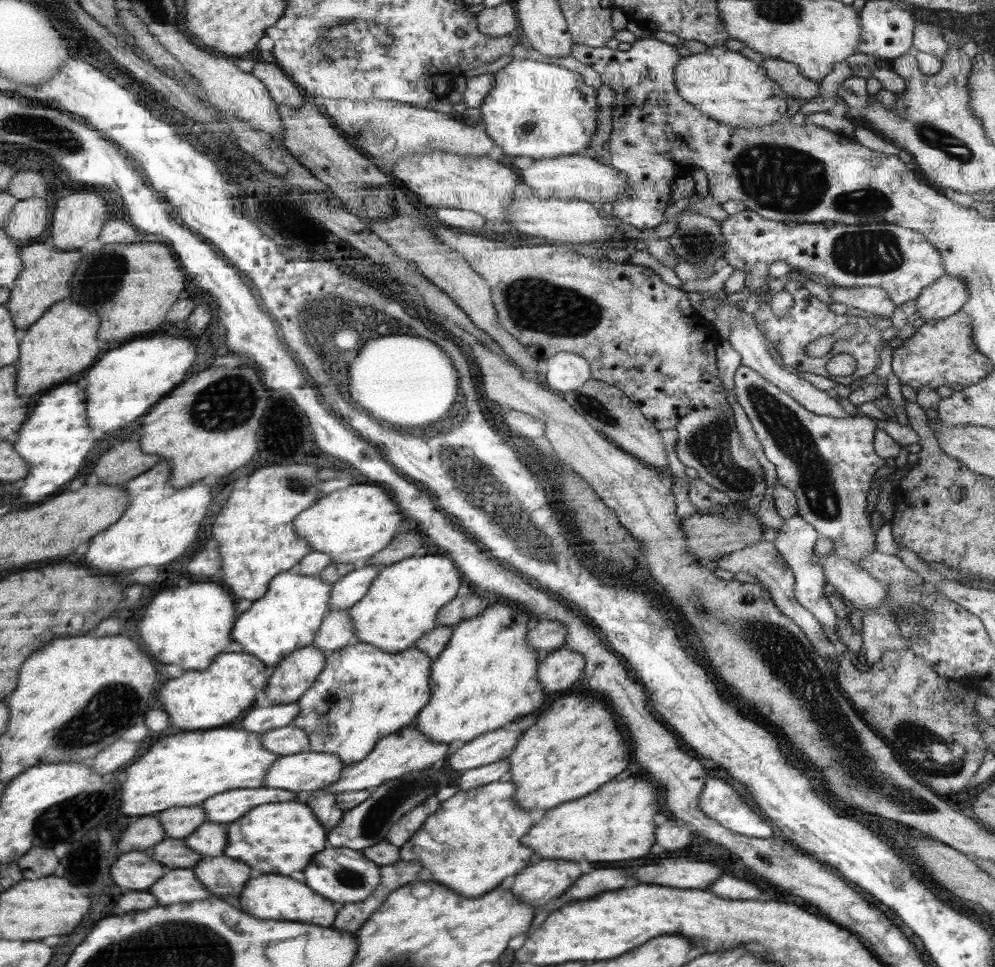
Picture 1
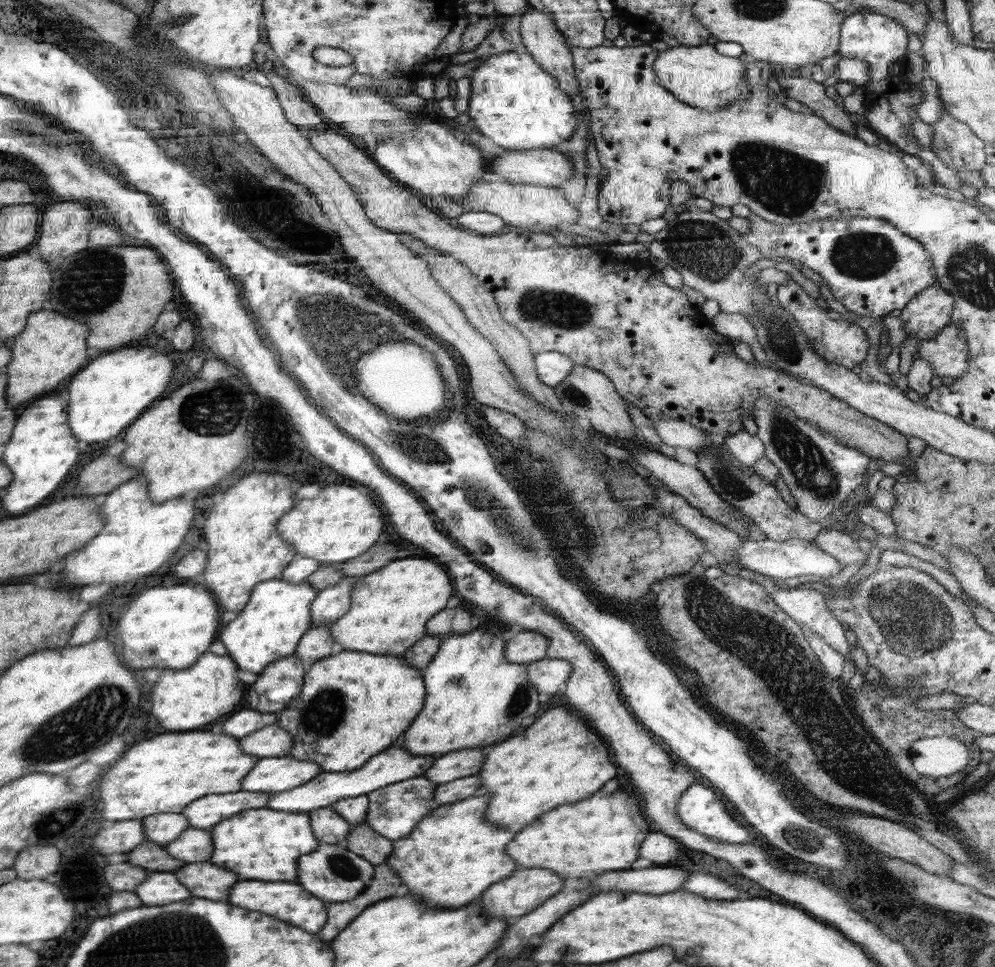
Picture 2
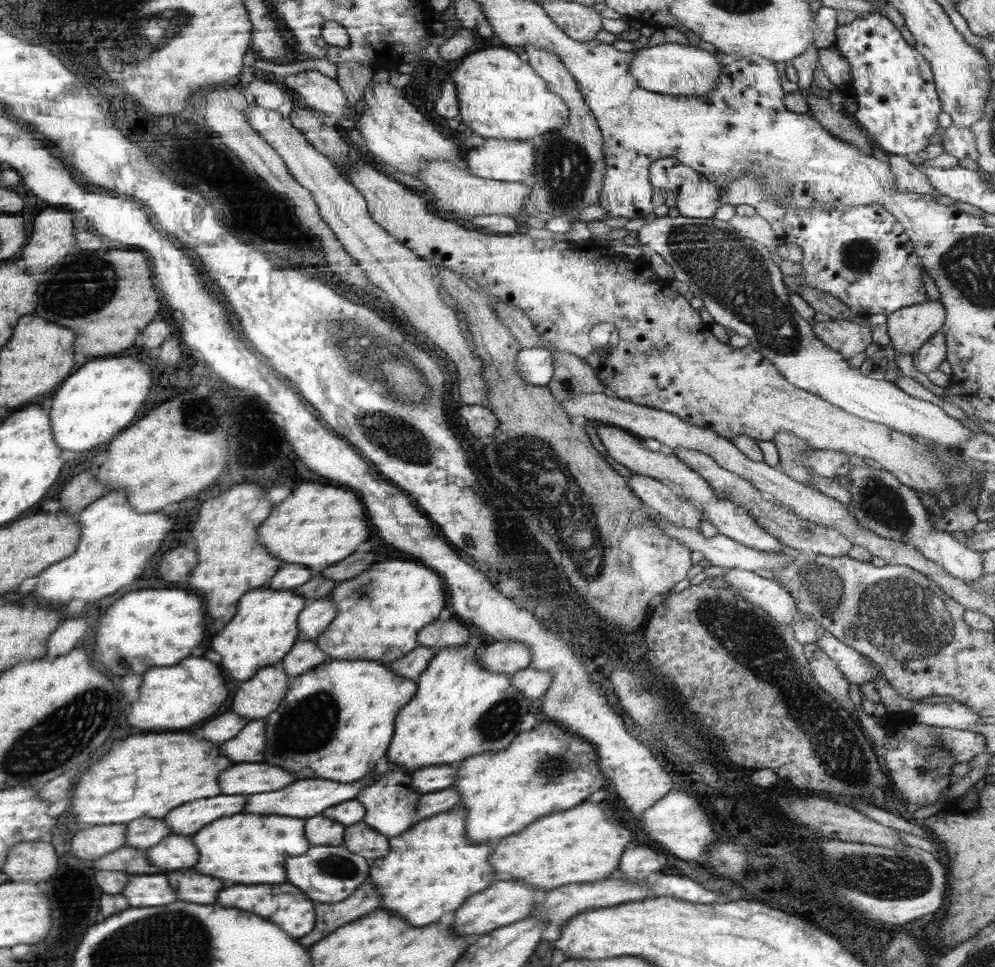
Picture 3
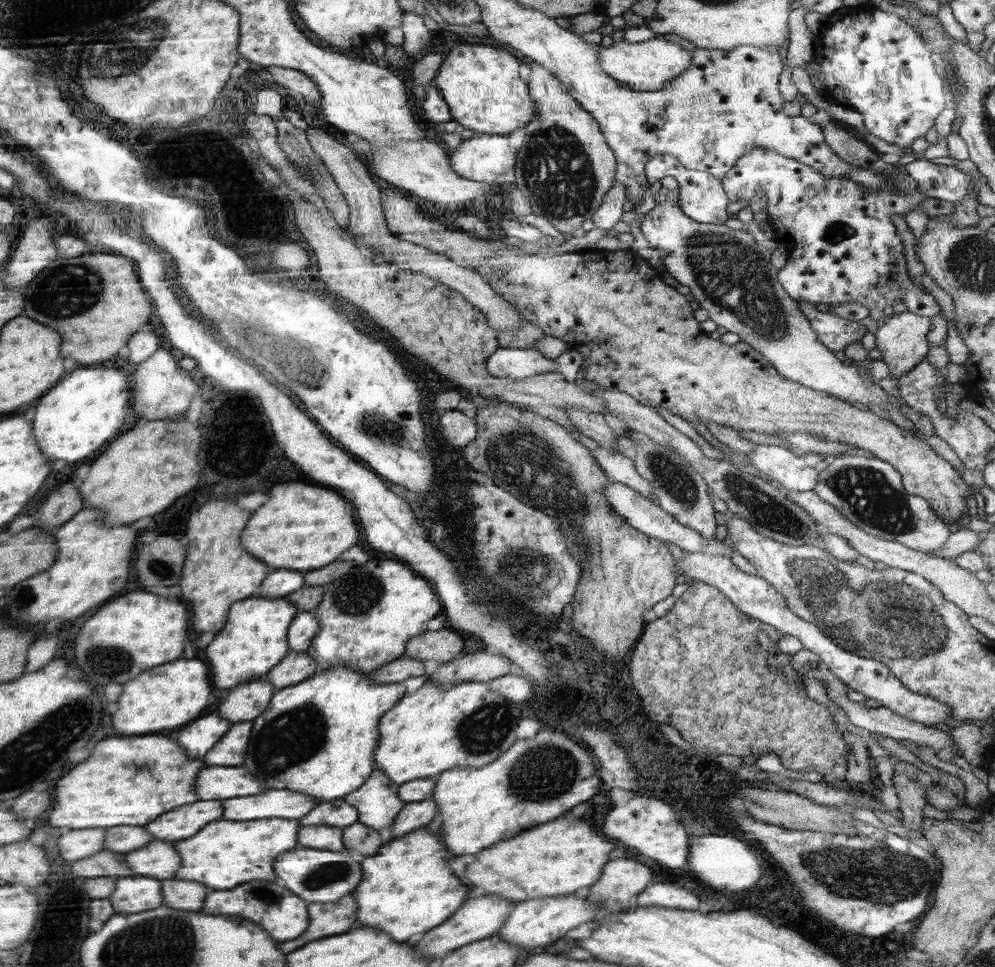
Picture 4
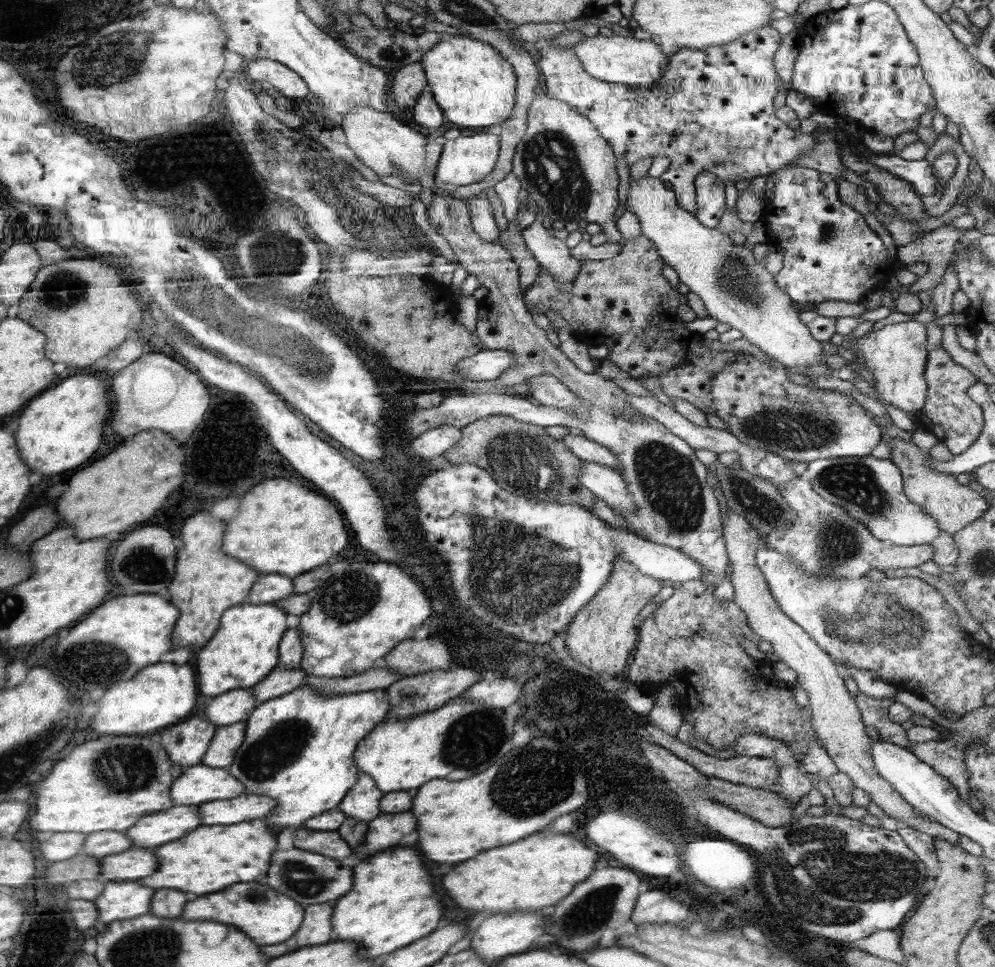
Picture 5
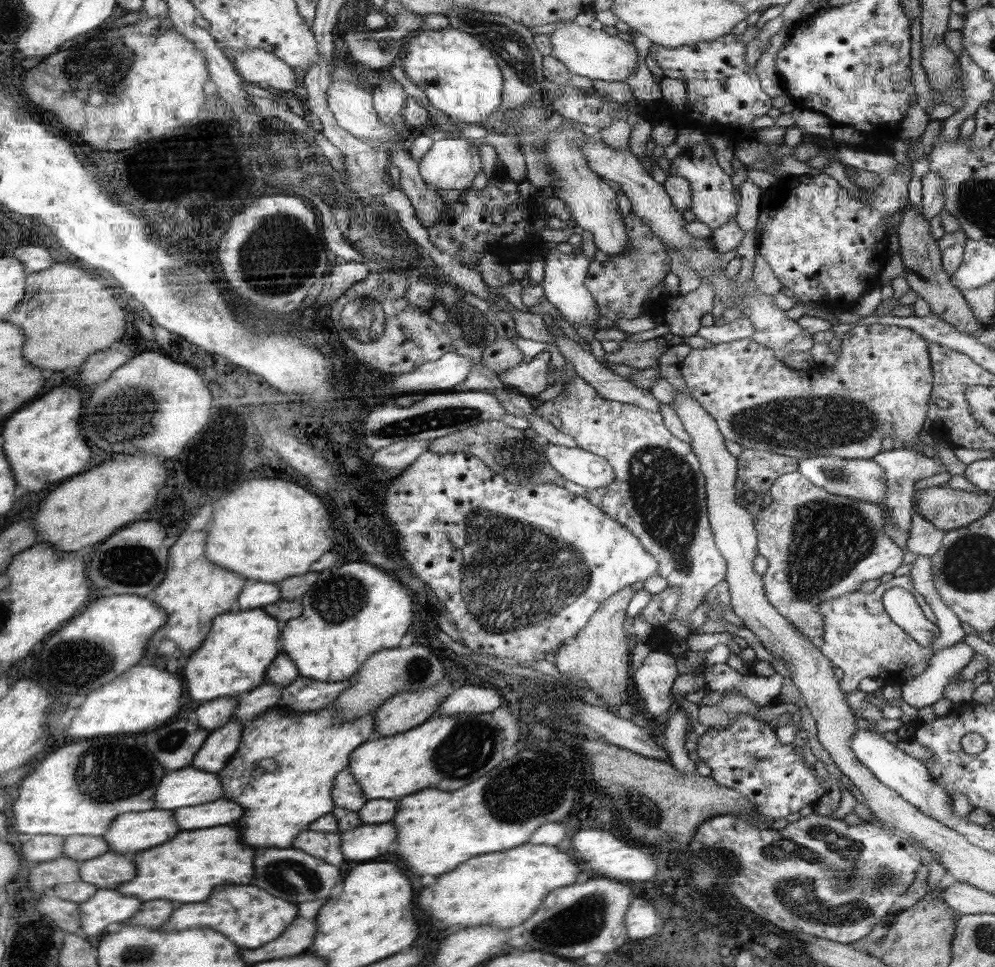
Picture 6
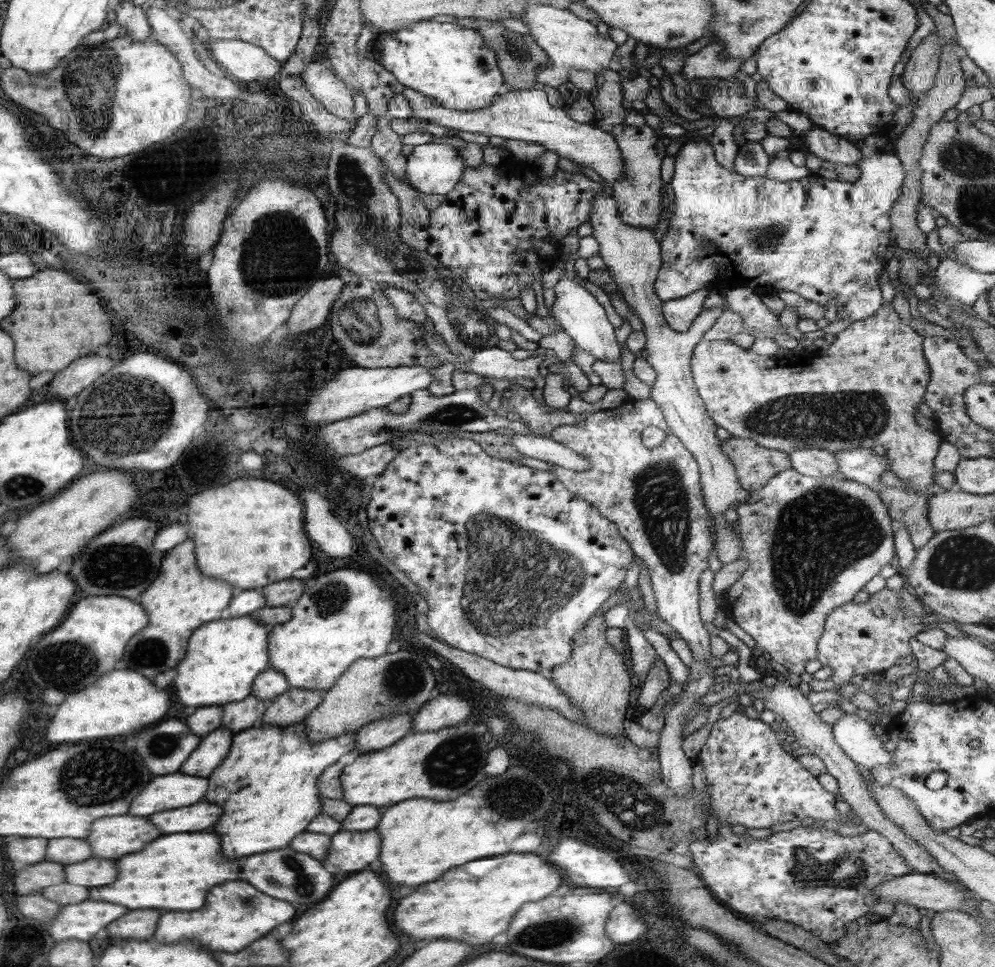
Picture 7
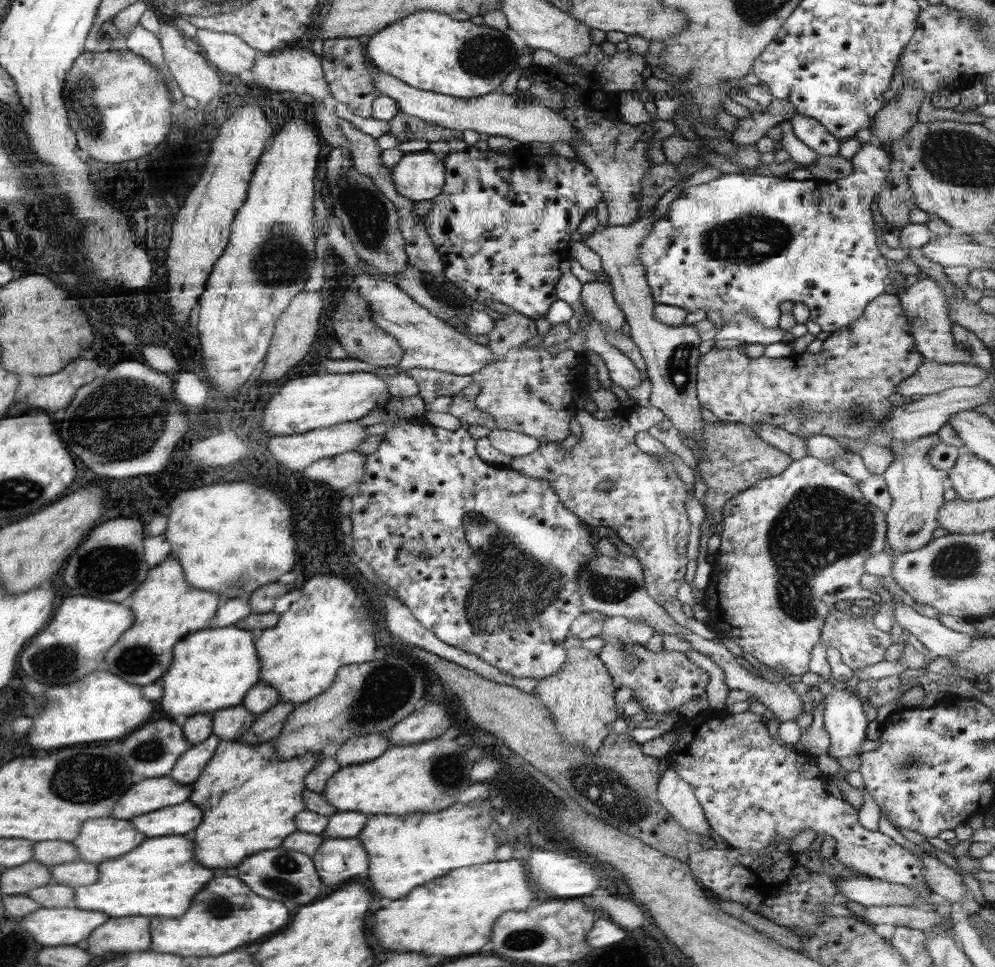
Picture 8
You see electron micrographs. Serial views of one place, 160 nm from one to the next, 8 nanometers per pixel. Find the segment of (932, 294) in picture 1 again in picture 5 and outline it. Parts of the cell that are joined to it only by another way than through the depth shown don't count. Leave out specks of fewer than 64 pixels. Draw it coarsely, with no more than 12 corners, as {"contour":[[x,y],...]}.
{"contour":[[888,324],[856,338],[888,404],[917,418],[928,385],[926,326]]}

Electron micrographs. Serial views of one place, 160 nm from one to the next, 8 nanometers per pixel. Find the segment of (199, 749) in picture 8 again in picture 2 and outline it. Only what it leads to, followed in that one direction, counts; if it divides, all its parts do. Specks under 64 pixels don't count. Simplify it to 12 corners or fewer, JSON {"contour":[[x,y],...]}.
{"contour":[[271,724],[244,738],[248,754],[286,756],[292,735]]}

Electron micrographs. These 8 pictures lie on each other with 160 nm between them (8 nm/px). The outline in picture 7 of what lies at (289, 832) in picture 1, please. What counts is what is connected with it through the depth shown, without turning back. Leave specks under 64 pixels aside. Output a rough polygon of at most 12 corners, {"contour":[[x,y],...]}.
{"contour":[[212,832],[168,834],[92,888],[130,910],[198,910],[238,860]]}

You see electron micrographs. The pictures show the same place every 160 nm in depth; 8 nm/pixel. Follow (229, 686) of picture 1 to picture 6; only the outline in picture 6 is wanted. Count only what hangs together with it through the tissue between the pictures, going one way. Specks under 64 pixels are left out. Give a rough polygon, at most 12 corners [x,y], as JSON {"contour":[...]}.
{"contour":[[136,666],[90,692],[68,734],[162,728],[184,684]]}

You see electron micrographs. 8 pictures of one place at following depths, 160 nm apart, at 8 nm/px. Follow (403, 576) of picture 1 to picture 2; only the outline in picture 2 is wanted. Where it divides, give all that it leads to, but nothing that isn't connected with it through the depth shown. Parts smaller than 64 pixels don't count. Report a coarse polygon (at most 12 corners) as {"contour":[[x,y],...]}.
{"contour":[[402,558],[356,578],[331,626],[342,650],[402,656],[455,594]]}

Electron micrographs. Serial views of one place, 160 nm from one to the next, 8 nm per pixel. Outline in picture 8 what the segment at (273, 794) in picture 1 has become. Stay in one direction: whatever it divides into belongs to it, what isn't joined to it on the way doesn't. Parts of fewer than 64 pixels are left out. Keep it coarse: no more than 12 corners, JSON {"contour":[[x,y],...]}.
{"contour":[[116,818],[84,822],[82,860],[124,856],[146,836]]}

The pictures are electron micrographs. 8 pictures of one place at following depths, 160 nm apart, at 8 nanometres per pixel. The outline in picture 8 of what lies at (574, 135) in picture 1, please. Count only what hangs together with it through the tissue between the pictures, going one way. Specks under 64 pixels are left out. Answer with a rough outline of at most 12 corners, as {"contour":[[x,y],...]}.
{"contour":[[421,10],[364,39],[369,62],[454,98],[517,64],[504,31]]}

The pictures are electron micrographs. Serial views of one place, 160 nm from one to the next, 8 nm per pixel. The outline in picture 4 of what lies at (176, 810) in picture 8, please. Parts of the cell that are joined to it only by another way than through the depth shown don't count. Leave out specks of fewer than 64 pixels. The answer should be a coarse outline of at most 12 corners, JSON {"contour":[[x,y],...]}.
{"contour":[[294,790],[230,798],[228,818],[298,820],[315,798]]}

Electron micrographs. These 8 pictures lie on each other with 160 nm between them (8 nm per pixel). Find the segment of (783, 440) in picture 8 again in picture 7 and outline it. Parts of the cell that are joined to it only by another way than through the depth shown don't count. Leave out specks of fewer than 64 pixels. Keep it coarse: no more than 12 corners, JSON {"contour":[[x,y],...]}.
{"contour":[[821,448],[788,452],[804,476],[837,476],[836,455]]}

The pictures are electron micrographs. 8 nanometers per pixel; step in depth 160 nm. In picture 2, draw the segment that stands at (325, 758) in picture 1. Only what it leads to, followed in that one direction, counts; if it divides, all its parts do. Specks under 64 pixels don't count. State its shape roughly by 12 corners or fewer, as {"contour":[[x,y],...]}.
{"contour":[[262,758],[248,790],[286,792],[322,774],[318,763]]}

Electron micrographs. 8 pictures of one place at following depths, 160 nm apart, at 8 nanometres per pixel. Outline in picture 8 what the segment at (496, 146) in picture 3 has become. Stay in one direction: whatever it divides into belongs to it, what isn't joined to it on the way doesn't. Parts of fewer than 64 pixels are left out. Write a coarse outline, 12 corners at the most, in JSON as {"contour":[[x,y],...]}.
{"contour":[[430,150],[405,153],[394,186],[414,202],[443,189],[444,161]]}

